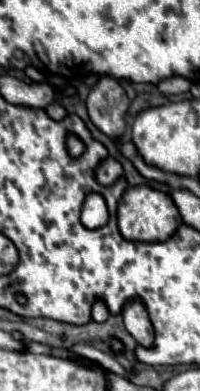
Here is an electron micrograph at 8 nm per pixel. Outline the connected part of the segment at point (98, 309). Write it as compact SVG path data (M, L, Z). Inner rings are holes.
M96 299L96 301L94 301L94 305L92 305L92 319L102 323L102 321L106 321L106 319L108 319L108 315L110 315L110 313L108 313L106 303L104 303L102 299Z

